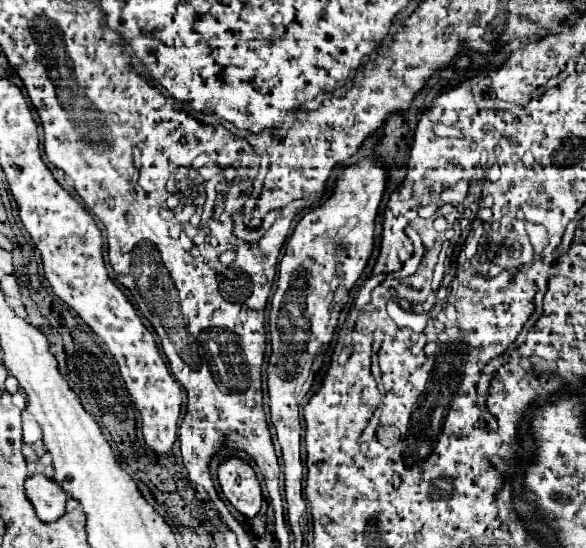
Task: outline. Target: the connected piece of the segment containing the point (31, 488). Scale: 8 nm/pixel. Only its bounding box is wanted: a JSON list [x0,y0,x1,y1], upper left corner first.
[26,474,66,522]

